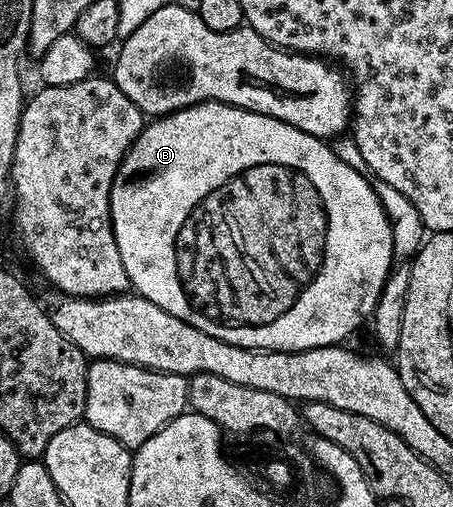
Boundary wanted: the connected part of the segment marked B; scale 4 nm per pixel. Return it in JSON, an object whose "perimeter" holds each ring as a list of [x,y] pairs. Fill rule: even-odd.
{"perimeter":[[[202,101],[199,105],[190,105],[165,117],[148,120],[139,132],[139,138],[131,144],[130,151],[123,156],[112,192],[123,197],[114,198],[111,202],[111,226],[120,248],[124,249],[125,275],[129,275],[131,280],[130,288],[157,303],[157,307],[169,311],[169,315],[177,315],[177,319],[205,331],[205,335],[213,335],[237,347],[280,349],[292,353],[346,342],[346,337],[362,321],[364,324],[370,318],[393,268],[393,231],[371,181],[349,167],[349,163],[341,163],[334,148],[324,138],[309,135],[281,119],[239,109],[235,105]]]}

